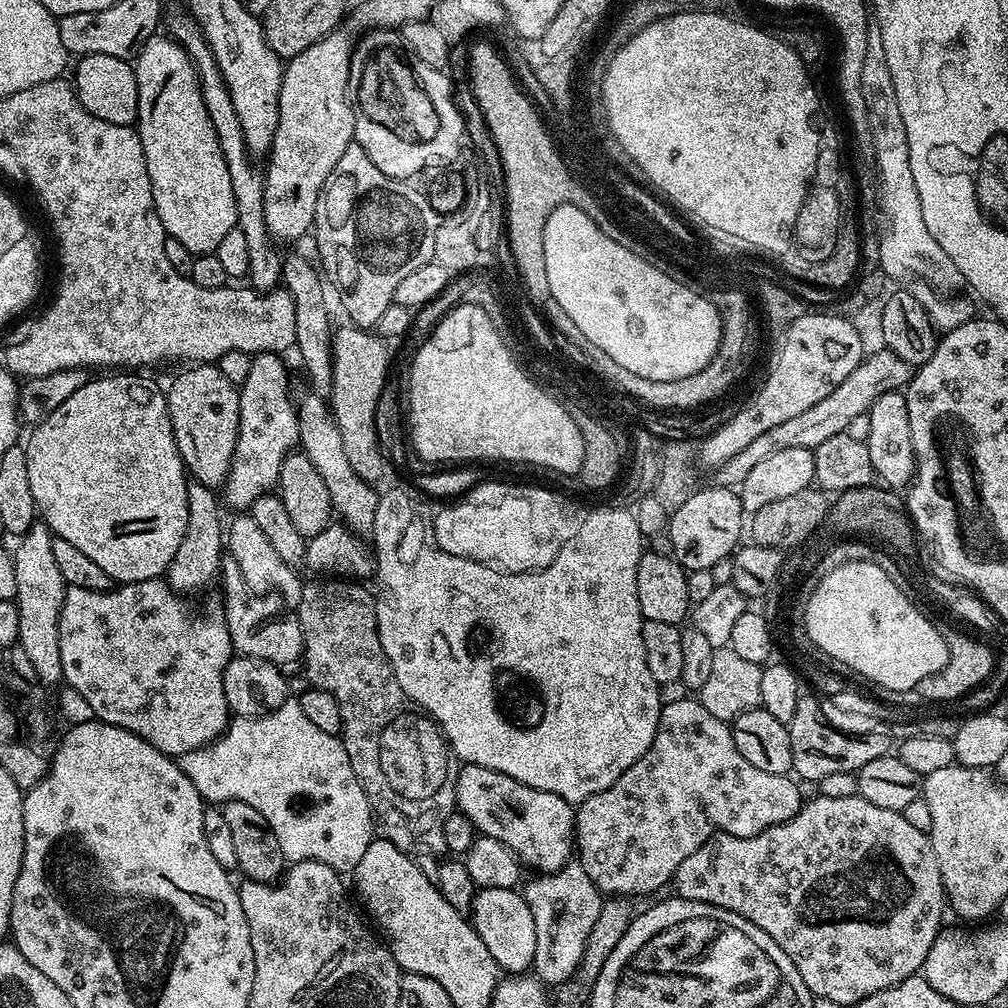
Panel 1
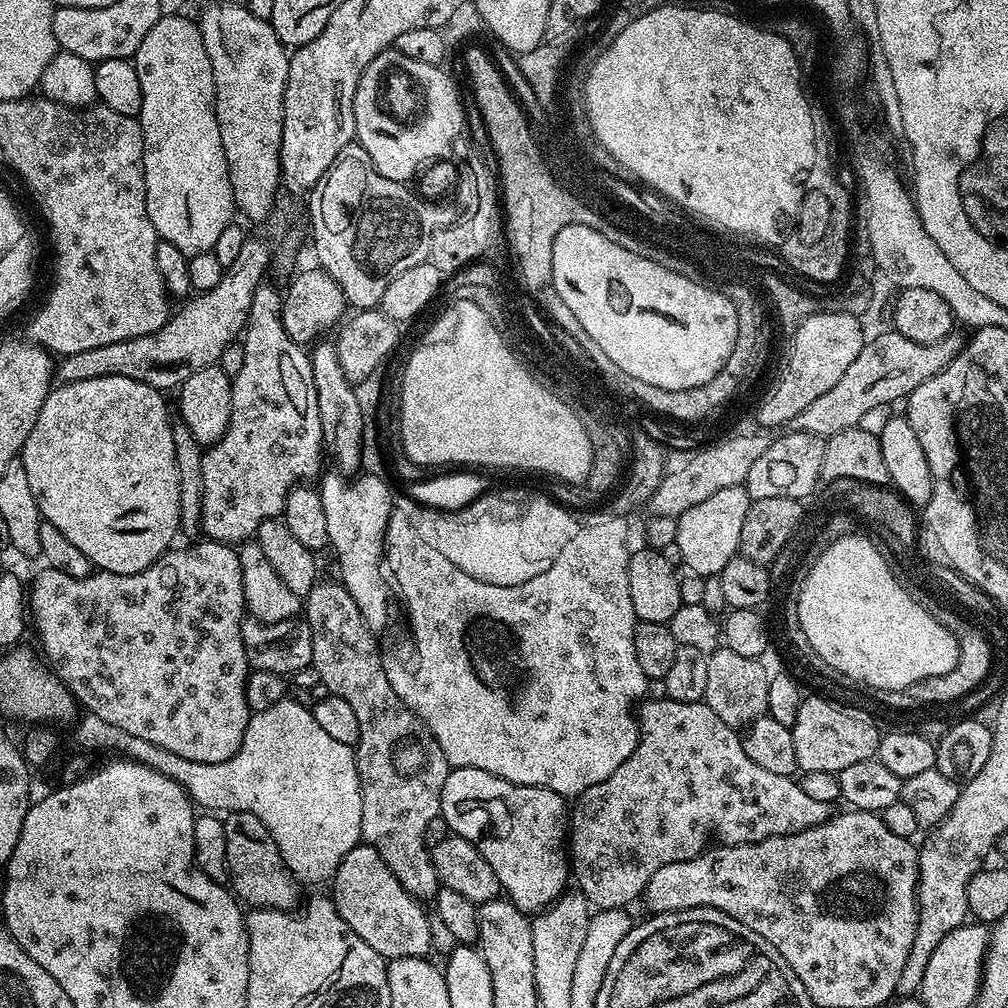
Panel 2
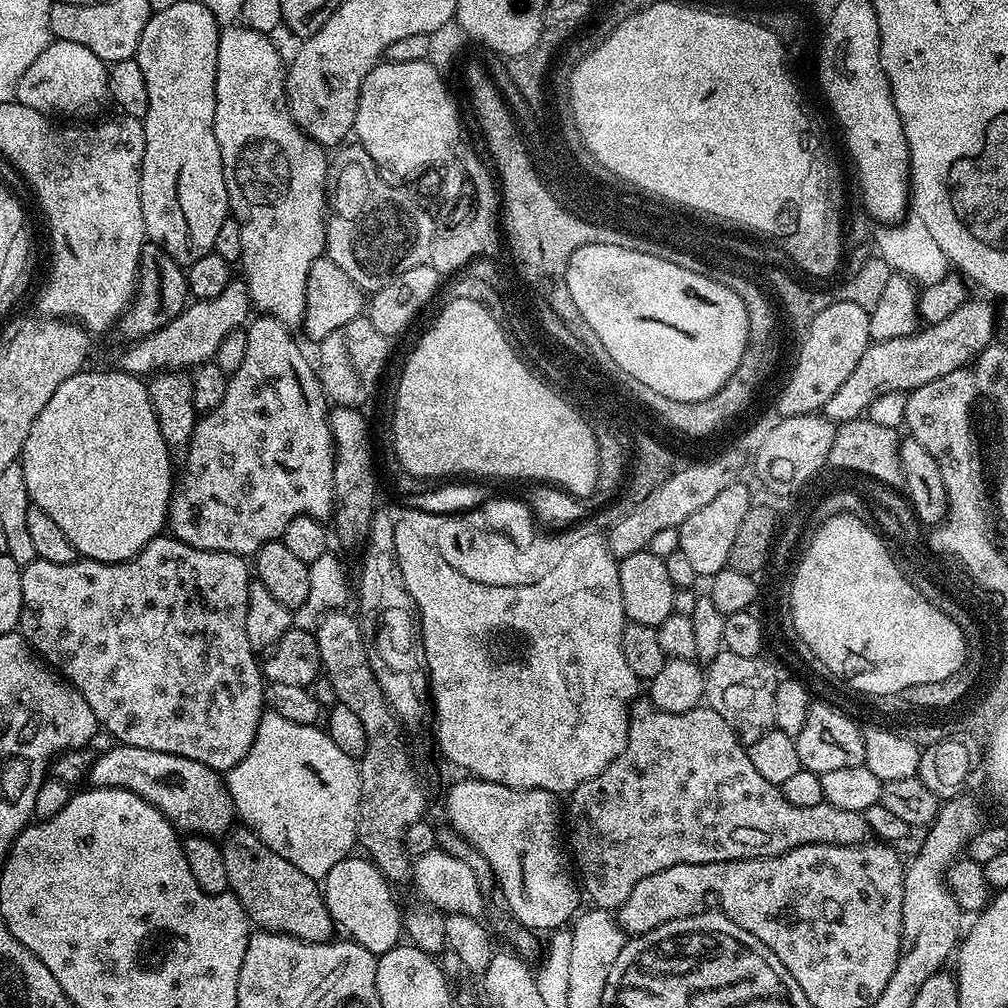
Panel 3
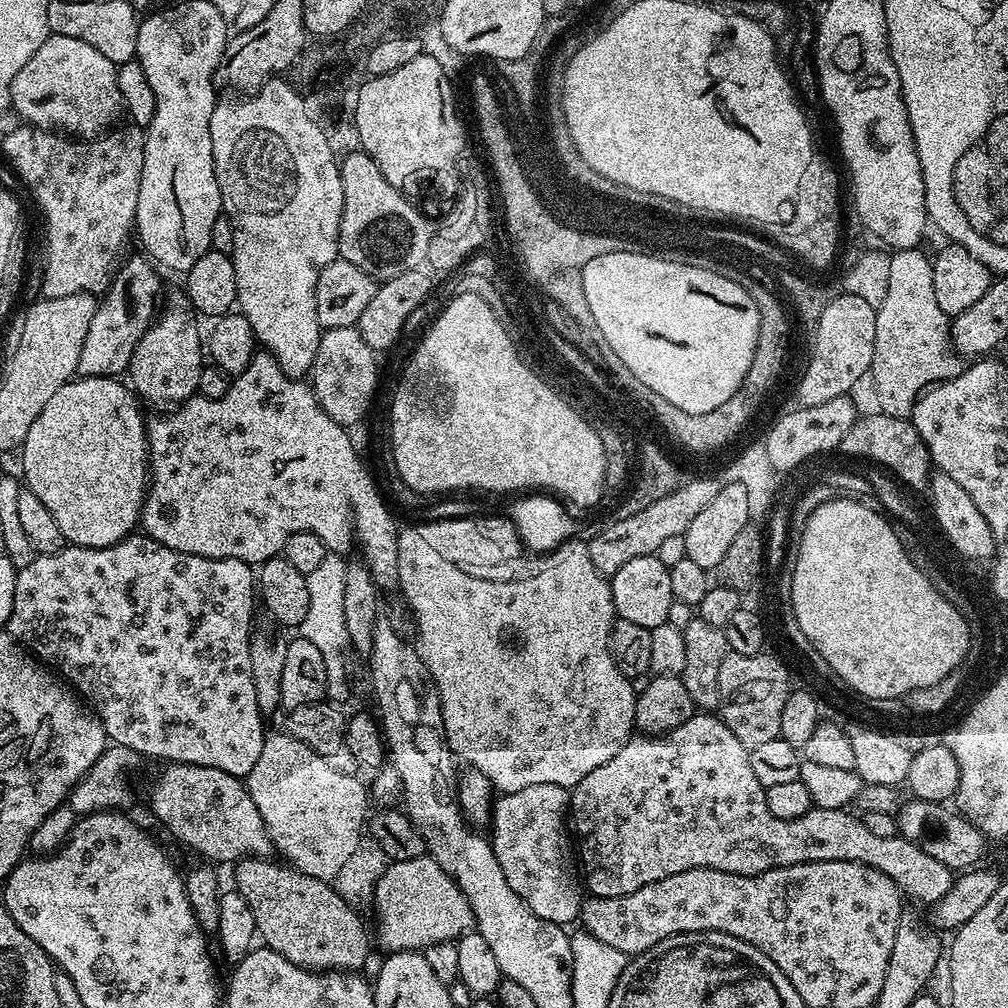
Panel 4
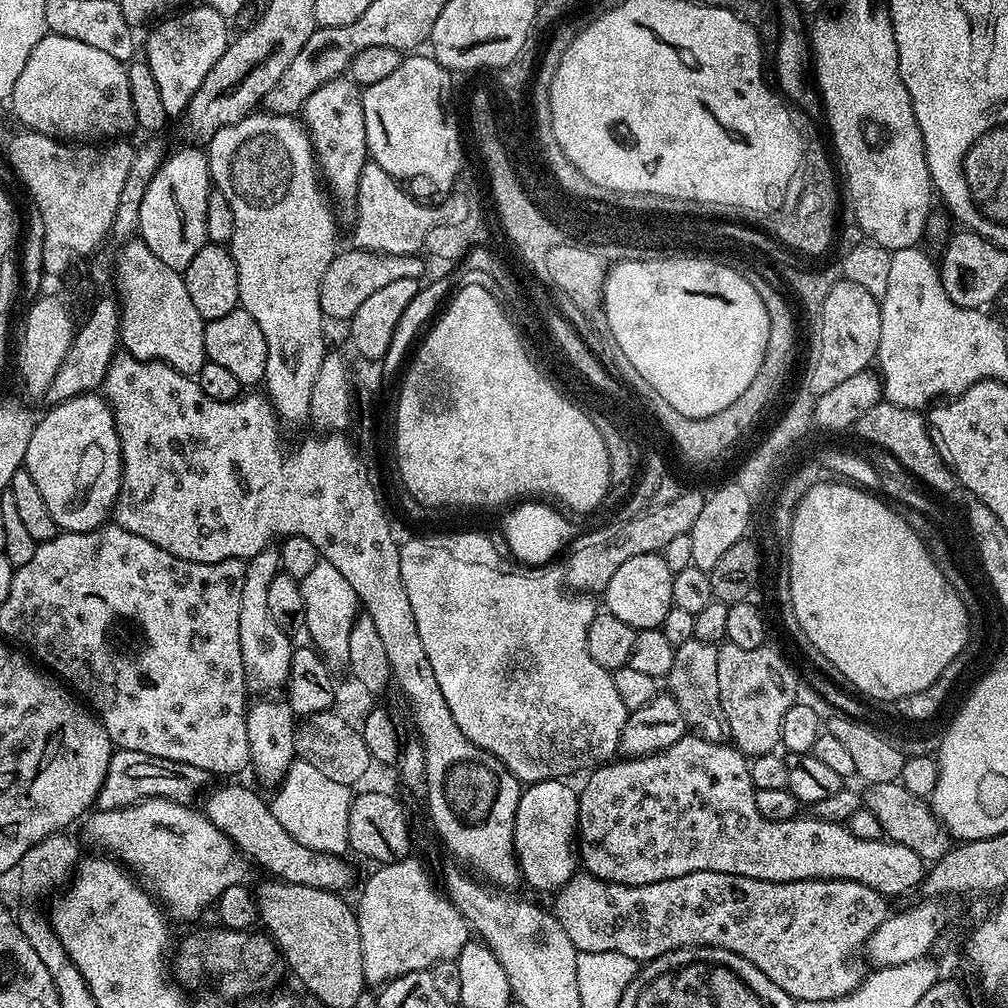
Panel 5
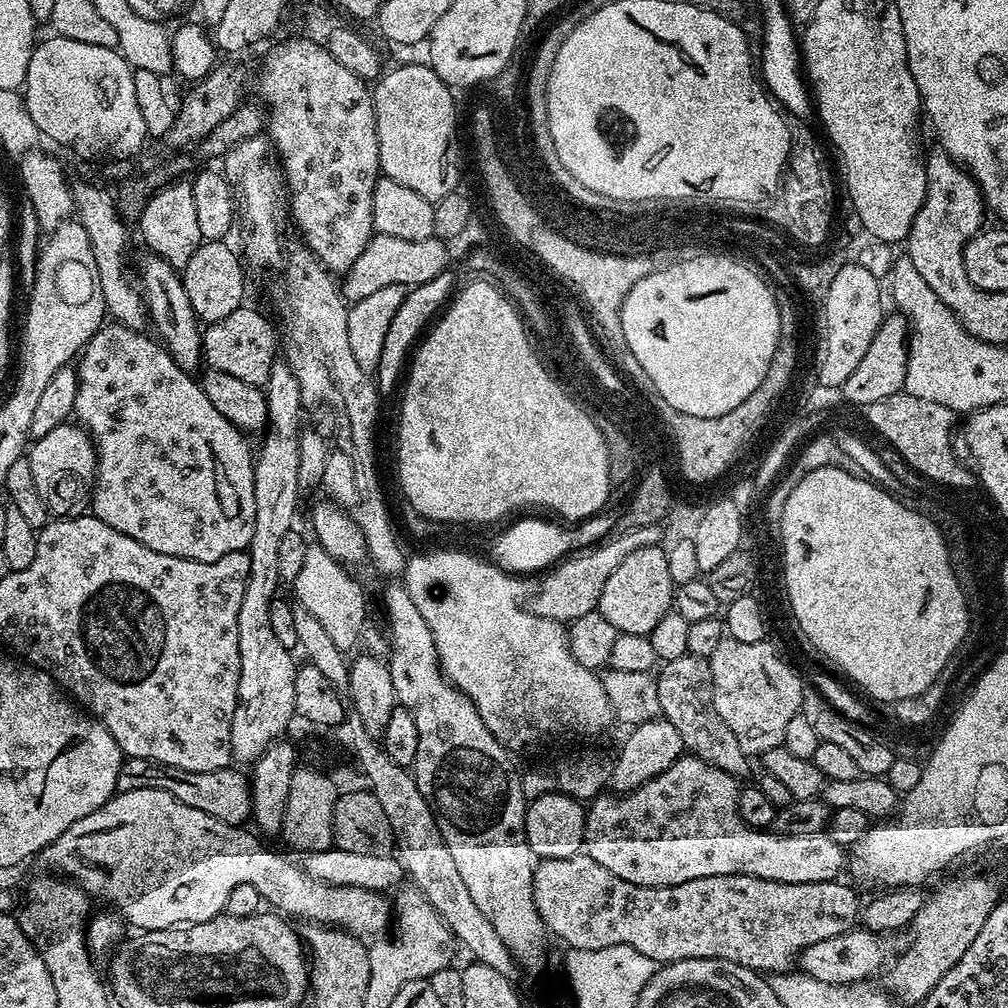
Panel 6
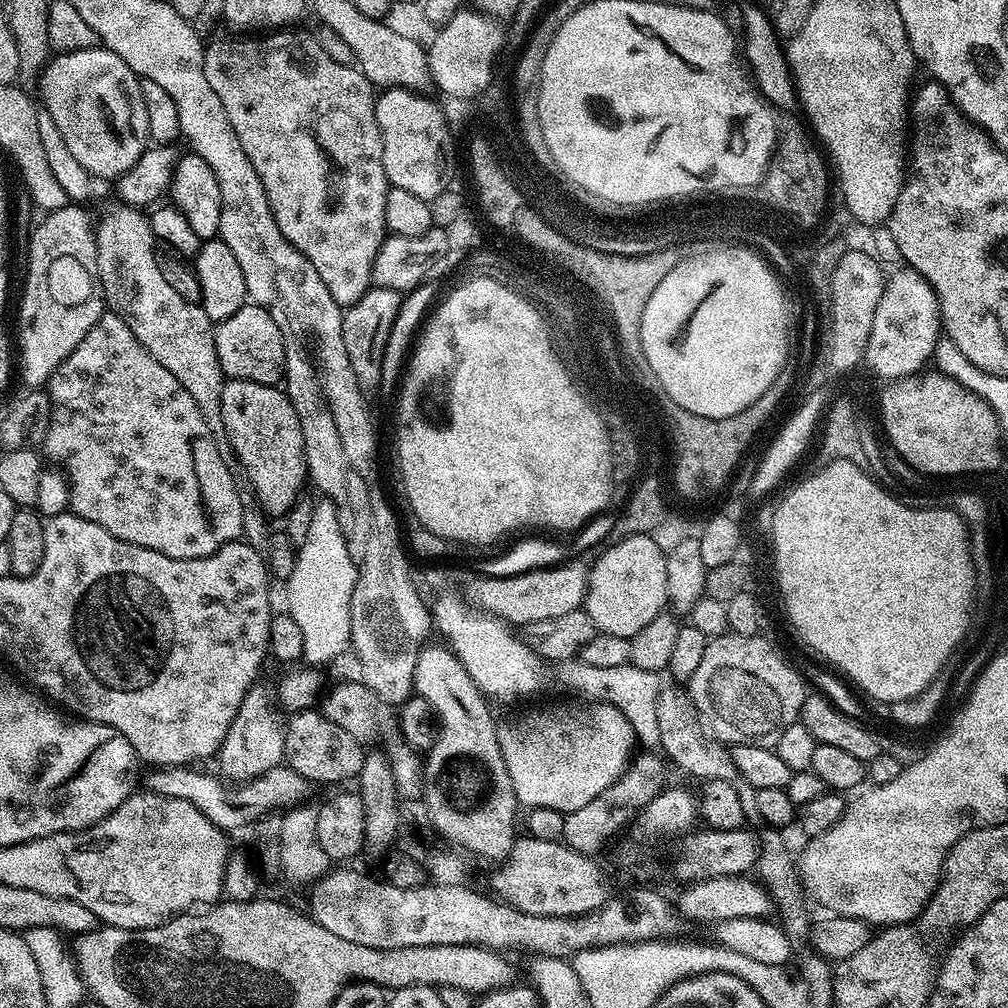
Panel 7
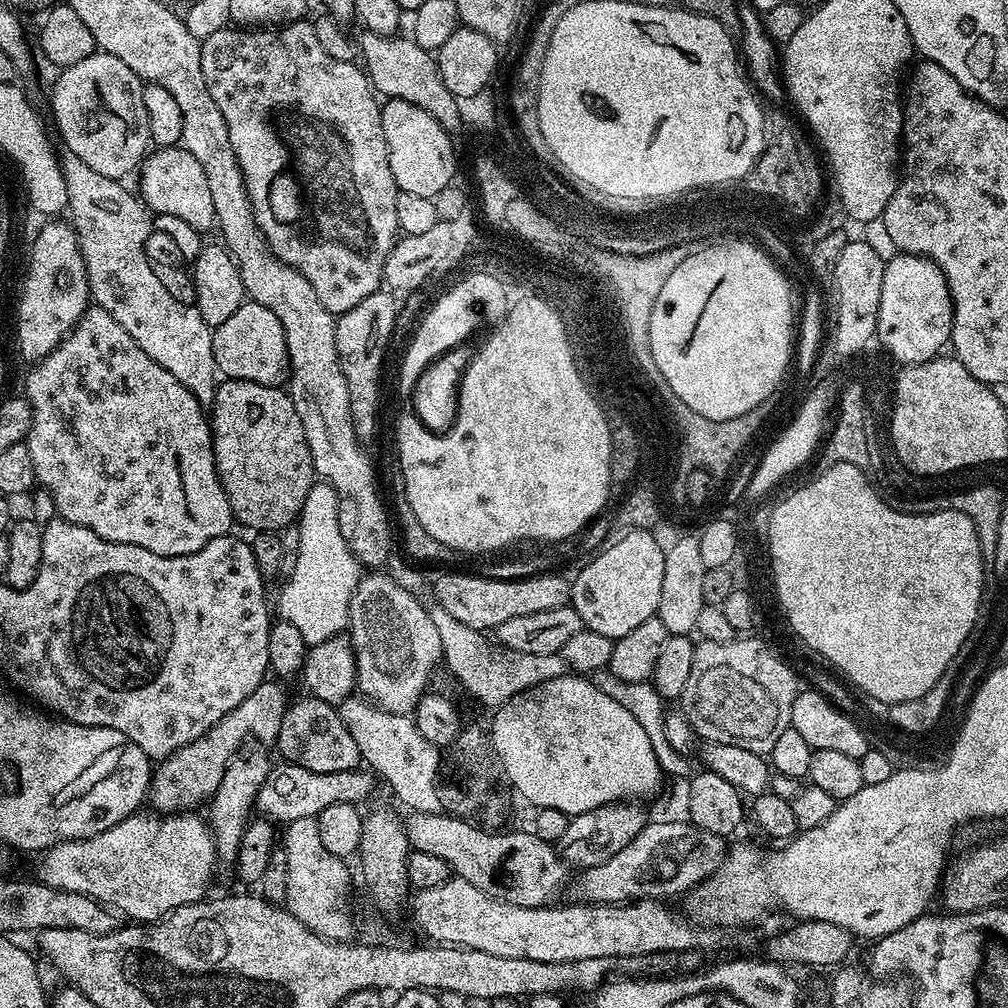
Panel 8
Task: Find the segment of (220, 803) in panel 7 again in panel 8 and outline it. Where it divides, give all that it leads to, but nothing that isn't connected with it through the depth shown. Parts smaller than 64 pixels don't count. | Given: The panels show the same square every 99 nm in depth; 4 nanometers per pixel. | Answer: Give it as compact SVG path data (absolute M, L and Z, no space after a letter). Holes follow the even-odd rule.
M280 762L273 767L272 775L266 778L262 790L258 790L254 808L263 819L269 822L281 820L281 825L287 826L291 820L316 817L326 810L326 806L334 806L334 802L363 805L363 800L371 798L376 784L377 777L364 766L334 770L334 774L318 774L314 770L306 770L306 766Z

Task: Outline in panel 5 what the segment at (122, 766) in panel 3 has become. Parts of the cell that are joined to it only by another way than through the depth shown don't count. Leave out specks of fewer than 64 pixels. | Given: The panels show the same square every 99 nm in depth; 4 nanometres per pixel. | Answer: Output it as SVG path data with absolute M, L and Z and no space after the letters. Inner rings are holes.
M222 786L207 793L202 810L208 820L214 822L237 849L255 865L264 868L271 877L287 884L311 886L314 889L326 889L327 892L342 892L354 880L354 870L345 857L310 850L296 842L286 833L278 818L274 817L271 805L256 792L246 786Z

